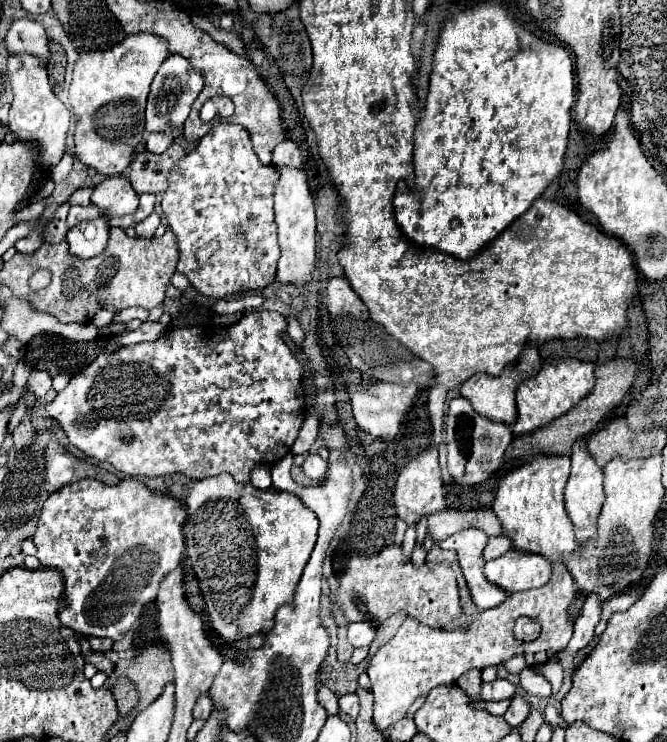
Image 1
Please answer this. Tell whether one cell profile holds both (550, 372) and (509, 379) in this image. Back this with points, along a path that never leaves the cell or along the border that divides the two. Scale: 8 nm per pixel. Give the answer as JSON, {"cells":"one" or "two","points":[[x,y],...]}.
{"cells":"two","points":[[510,426],[517,418],[517,387],[527,377],[531,377],[531,375],[539,371],[543,361]]}

